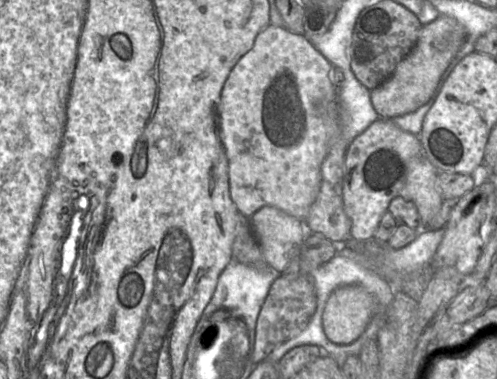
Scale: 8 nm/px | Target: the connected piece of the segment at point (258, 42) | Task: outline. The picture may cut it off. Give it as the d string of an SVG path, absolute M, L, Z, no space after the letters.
M268 25L256 37L253 47L231 70L221 92L219 103L219 137L228 161L229 192L232 201L242 216L249 218L264 206L273 206L287 214L305 221L309 209L315 201L321 184L321 164L332 144L332 137L338 132L340 111L338 90L330 80L331 63L319 52L314 44L302 34L296 34L284 26Z

